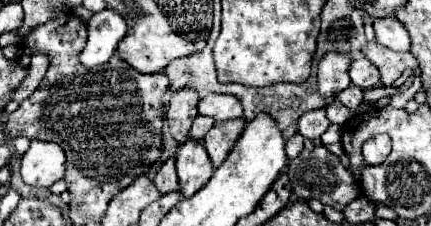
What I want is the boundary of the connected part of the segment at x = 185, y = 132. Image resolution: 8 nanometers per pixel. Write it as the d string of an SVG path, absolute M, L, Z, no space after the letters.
M181 88L171 96L171 102L167 106L167 124L171 136L179 144L189 140L189 126L197 116L197 104L199 104L199 94L193 88Z

